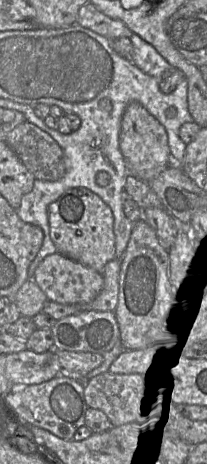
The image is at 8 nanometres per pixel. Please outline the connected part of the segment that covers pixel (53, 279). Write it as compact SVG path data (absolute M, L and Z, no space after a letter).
M59 252L46 256L32 279L48 300L61 304L90 303L104 286L101 272Z

